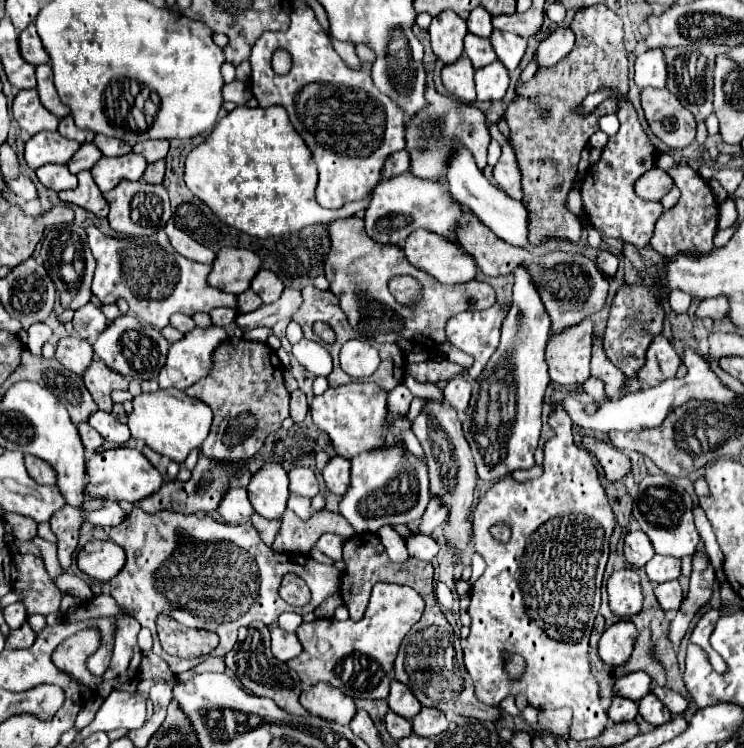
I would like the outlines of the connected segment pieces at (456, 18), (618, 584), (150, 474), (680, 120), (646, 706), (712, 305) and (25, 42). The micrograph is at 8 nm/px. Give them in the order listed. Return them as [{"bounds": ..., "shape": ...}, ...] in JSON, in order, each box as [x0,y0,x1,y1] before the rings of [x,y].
[{"bounds":[428,9,466,65],"shape":[[[446,9],[440,15],[436,15],[428,27],[428,37],[434,55],[444,65],[458,61],[458,57],[462,55],[462,39],[466,33],[466,21],[454,11]]]},{"bounds":[606,569,642,617],"shape":[[[620,569],[608,577],[606,583],[610,611],[618,617],[630,617],[642,607],[642,591],[636,571]]]},{"bounds":[88,447,164,503],"shape":[[[130,447],[108,449],[104,453],[96,453],[88,461],[88,497],[102,497],[108,501],[124,499],[130,503],[138,503],[140,499],[156,493],[162,487],[162,483],[164,483],[162,475],[138,449]]]},{"bounds":[642,89,696,147],"shape":[[[642,89],[642,109],[652,133],[668,147],[688,147],[696,135],[696,121],[678,97],[664,89]]]},{"bounds":[638,693,672,727],"shape":[[[648,693],[646,697],[642,697],[638,707],[640,707],[640,715],[654,727],[660,723],[668,723],[668,719],[672,719],[672,713],[664,707],[664,703],[654,693]]]},{"bounds":[696,295,728,321],"shape":[[[720,295],[720,297],[716,297],[716,299],[706,299],[706,301],[702,301],[700,305],[698,305],[698,309],[696,309],[696,315],[698,317],[712,317],[714,321],[722,321],[722,319],[726,319],[726,315],[728,315],[728,299],[726,299],[726,295]]]},{"bounds":[20,25,50,65],"shape":[[[30,25],[28,29],[24,29],[20,33],[20,53],[22,53],[24,61],[28,61],[30,65],[42,65],[42,63],[50,61],[48,53],[44,51],[44,47],[40,43],[40,37],[38,37],[34,25]]]}]

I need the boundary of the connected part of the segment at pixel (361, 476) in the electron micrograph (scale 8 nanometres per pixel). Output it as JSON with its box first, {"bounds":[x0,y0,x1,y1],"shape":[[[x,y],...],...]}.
{"bounds":[340,447,430,533],"shape":[[[380,447],[380,449],[364,451],[364,453],[352,457],[352,483],[350,483],[348,493],[340,501],[340,515],[344,515],[356,531],[374,531],[376,533],[384,525],[418,521],[420,515],[424,515],[428,501],[430,501],[430,491],[428,491],[426,461],[414,457],[408,449],[402,449],[402,447]]]}

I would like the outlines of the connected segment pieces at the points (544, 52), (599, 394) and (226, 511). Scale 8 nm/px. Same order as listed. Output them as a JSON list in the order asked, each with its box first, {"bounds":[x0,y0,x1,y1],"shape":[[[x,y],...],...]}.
[{"bounds":[538,27,574,67],"shape":[[[566,27],[552,31],[538,47],[538,63],[552,67],[558,59],[564,59],[574,47],[574,33]]]},{"bounds":[582,377,606,405],"shape":[[[590,377],[582,387],[584,387],[584,391],[586,391],[598,405],[604,403],[604,397],[606,397],[606,393],[604,393],[604,383],[602,383],[598,377]]]},{"bounds":[218,485,254,523],"shape":[[[230,485],[218,505],[218,513],[224,517],[226,523],[238,523],[240,519],[248,519],[254,513],[254,509],[248,501],[246,489],[238,485]]]}]

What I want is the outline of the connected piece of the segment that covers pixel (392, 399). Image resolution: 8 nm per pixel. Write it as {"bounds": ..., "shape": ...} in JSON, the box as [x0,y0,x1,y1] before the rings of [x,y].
{"bounds":[388,385,414,417],"shape":[[[404,385],[392,389],[388,393],[388,413],[390,413],[390,417],[404,417],[408,413],[412,399],[414,399],[414,395]]]}

